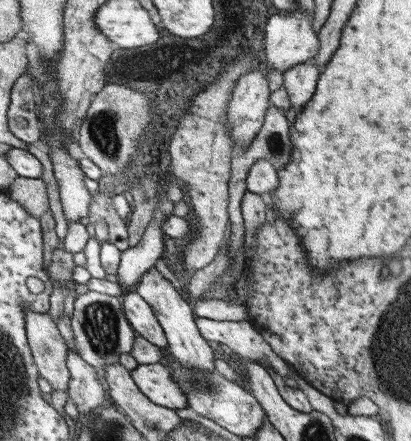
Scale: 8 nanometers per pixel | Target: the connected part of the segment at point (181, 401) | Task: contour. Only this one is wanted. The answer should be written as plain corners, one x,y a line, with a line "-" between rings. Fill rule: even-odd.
159,362
139,364
131,374
139,388
157,405
174,410
188,406
187,394
175,380
171,368

